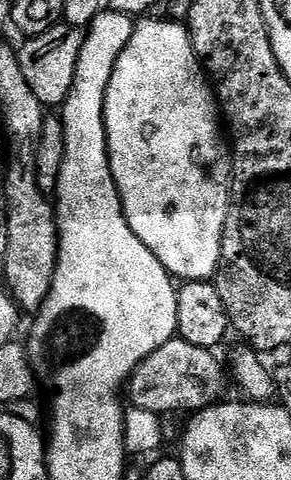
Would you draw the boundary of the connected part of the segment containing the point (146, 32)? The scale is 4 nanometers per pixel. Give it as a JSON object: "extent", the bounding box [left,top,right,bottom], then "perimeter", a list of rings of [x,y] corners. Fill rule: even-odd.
{"extent":[106,18,233,282],"perimeter":[[[150,18],[135,21],[130,42],[126,42],[106,90],[108,161],[132,233],[162,262],[169,276],[181,276],[184,282],[211,281],[220,267],[224,229],[228,227],[233,153],[225,133],[220,133],[221,107],[187,27],[172,20],[146,19]]]}

